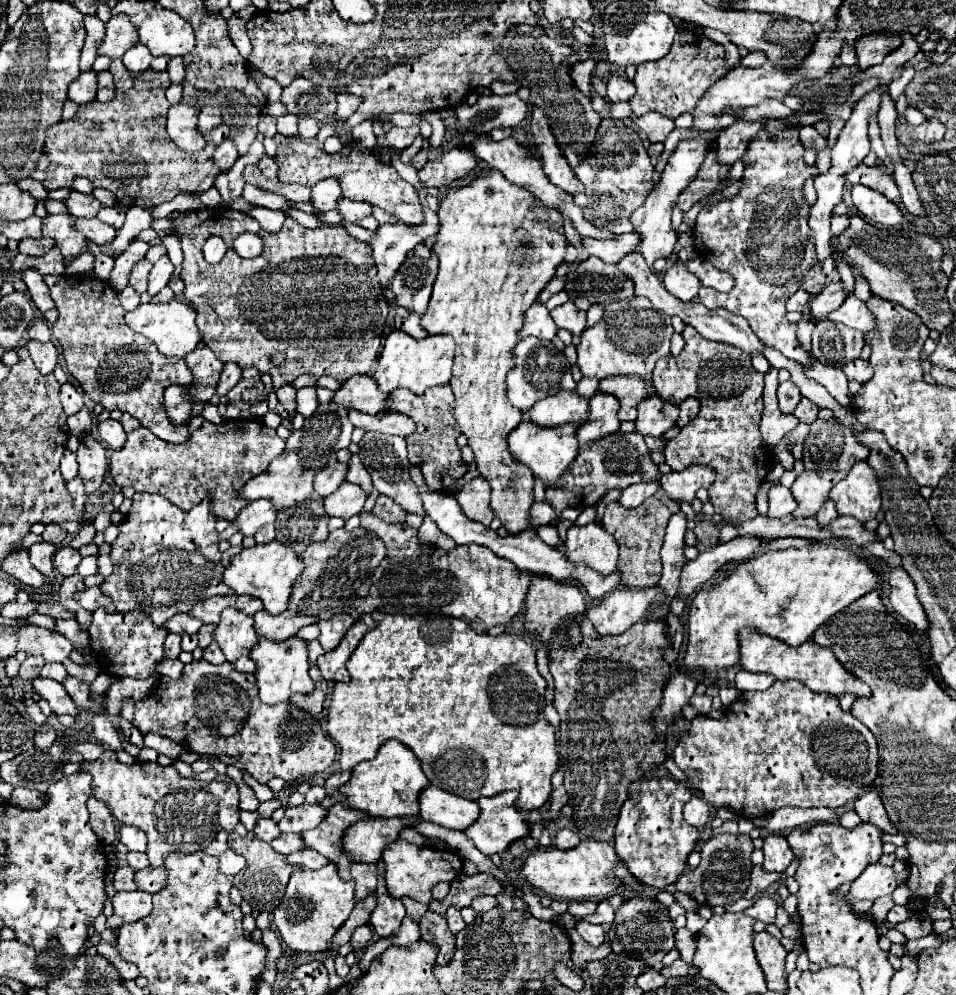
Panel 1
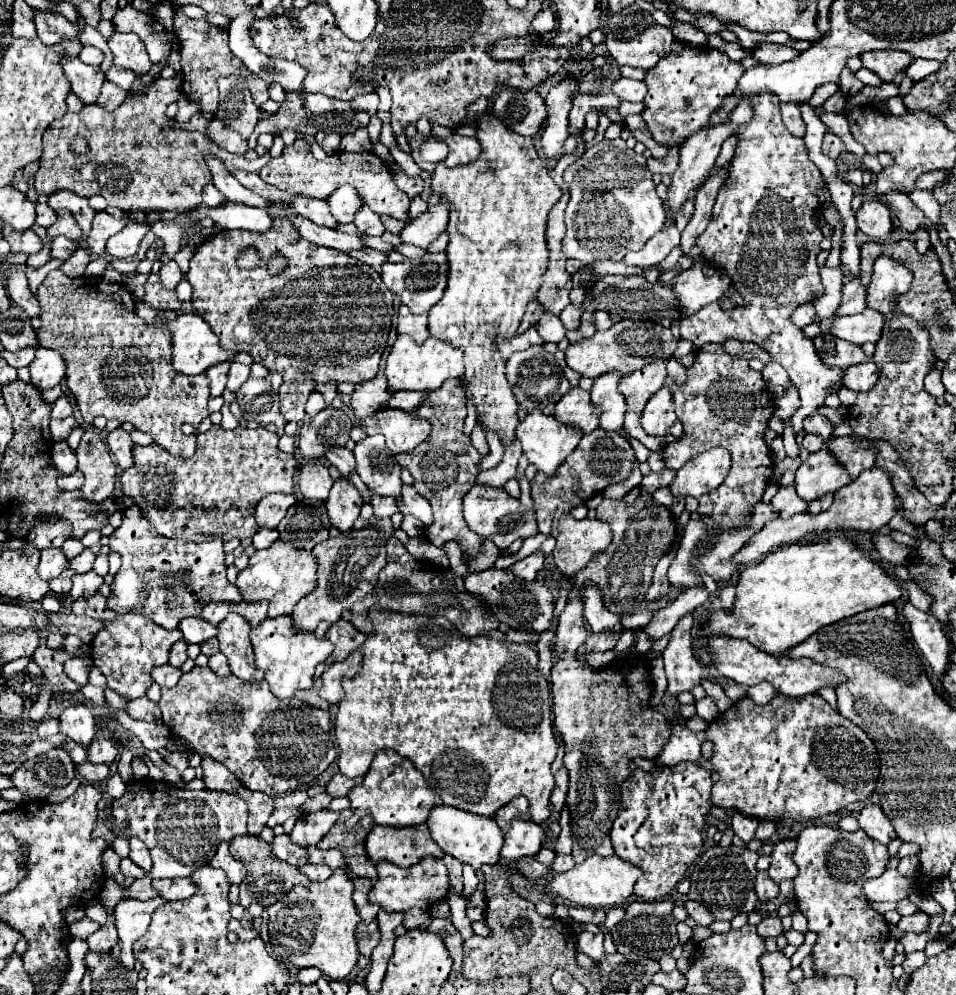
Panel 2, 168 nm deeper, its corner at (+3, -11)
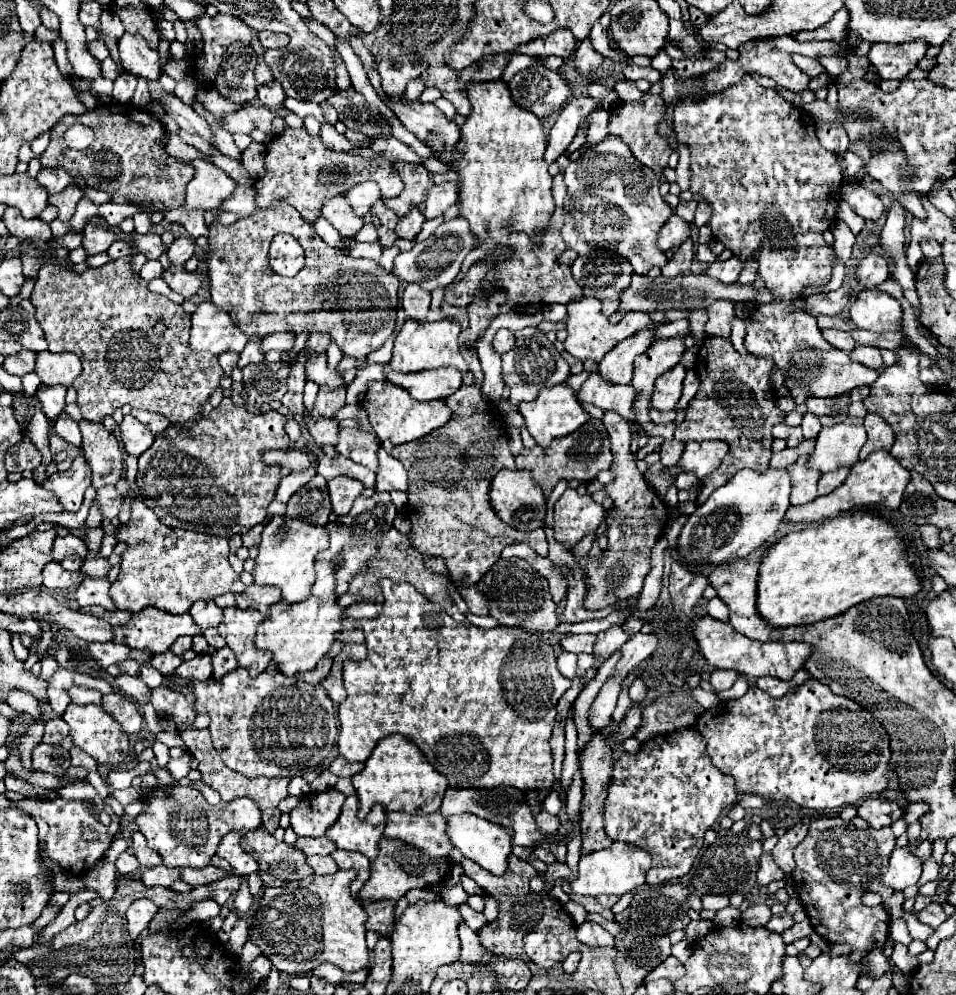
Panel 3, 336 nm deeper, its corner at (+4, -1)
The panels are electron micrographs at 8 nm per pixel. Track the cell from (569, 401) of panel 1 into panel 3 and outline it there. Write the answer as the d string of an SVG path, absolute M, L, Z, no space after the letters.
M592 373L582 383L580 391L576 391L576 397L580 403L592 403L600 409L610 409L624 419L634 421L632 405L636 399L636 391L632 389L632 385L608 385L598 377L598 373Z

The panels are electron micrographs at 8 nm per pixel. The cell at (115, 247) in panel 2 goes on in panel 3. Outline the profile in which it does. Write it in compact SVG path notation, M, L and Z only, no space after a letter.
M132 231L132 233L128 235L128 241L130 241L142 255L146 255L148 259L158 259L158 257L166 251L164 245L162 245L162 241L160 241L160 237L154 235L154 233L142 235L142 233Z

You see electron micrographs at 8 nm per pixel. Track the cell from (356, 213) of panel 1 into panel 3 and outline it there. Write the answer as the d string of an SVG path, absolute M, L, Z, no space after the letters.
M382 199L376 201L376 203L370 207L370 215L372 215L374 219L378 219L382 225L390 227L390 229L394 229L396 223L398 223L398 217L394 215L394 211L390 211L390 209L384 205Z

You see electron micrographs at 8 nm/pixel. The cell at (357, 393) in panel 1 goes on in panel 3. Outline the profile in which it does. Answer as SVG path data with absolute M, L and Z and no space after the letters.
M384 365L384 375L388 383L406 389L416 401L446 399L462 385L460 371L452 367L440 367L424 373L396 373L390 365Z

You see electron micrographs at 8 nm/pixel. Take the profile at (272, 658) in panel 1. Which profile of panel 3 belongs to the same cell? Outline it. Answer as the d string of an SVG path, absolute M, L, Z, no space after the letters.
M316 563L316 581L312 585L312 593L306 601L296 605L284 605L284 601L274 603L268 609L266 619L258 625L254 645L256 649L264 649L272 653L272 663L286 677L294 677L298 673L310 671L316 663L330 651L336 641L336 633L340 631L342 609L336 603L334 595L334 565L332 563Z

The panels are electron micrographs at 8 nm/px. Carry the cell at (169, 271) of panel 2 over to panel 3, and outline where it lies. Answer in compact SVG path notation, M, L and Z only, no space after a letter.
M178 237L168 249L168 257L174 267L182 267L192 255L194 255L194 241L190 237Z

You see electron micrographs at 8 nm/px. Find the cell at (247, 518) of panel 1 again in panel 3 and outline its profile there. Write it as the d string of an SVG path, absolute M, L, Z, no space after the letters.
M312 469L312 473L288 473L286 477L282 477L276 493L274 493L274 499L280 501L280 503L288 503L290 497L302 487L306 485L312 477L316 475L316 469Z

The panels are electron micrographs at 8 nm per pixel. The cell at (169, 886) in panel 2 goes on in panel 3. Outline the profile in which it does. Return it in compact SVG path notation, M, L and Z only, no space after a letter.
M206 865L202 869L194 869L194 867L182 867L180 869L180 879L184 883L188 883L190 887L196 887L196 885L208 885L208 883L214 883L218 879L226 877L226 873L214 865Z

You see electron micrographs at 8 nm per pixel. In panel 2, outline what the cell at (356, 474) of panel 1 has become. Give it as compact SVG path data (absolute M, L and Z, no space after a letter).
M333 447L333 449L327 449L325 459L341 471L341 477L343 477L343 479L345 479L351 471L355 471L355 459L353 459L353 453L351 453L349 449L345 449L345 447Z

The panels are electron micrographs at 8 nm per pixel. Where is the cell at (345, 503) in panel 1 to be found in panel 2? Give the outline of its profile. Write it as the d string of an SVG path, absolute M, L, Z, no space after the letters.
M337 479L329 491L329 499L325 501L329 521L341 533L349 531L353 521L359 517L359 509L363 505L361 493L347 483L347 479Z

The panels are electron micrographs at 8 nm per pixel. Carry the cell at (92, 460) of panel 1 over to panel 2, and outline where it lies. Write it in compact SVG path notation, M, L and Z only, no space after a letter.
M85 429L79 447L75 449L79 459L79 469L85 475L85 483L81 487L85 499L93 503L103 503L113 495L117 463L109 455L107 443L95 429Z

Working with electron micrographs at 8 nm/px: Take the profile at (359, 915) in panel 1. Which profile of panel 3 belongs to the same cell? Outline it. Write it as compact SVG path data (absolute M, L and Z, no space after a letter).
M336 849L330 855L336 859L336 863L340 867L346 867L348 865L350 869L354 869L358 873L356 875L356 881L354 881L354 889L360 889L362 883L368 881L368 877L370 877L370 861L364 855L354 853L354 851L342 851L342 849Z

